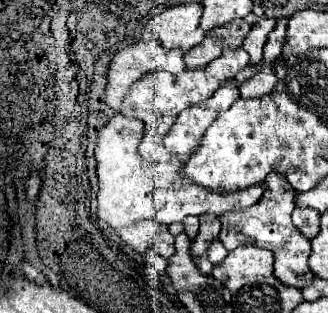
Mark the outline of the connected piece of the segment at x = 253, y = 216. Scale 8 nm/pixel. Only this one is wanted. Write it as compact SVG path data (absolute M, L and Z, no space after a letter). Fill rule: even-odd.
M272 171L266 179L270 179L270 177L276 177L278 181L268 185L268 189L264 189L260 201L252 209L238 211L238 213L224 213L220 217L220 223L222 223L220 241L228 251L232 251L236 245L242 245L242 243L248 243L248 241L256 243L258 247L270 249L276 257L276 261L274 261L276 279L282 281L284 285L304 289L312 283L312 269L308 269L310 241L290 221L290 213L294 209L294 189L292 189L292 185L288 185L288 181L282 173ZM232 227L236 227L236 233L232 233L234 231ZM234 237L240 239L240 241L234 241Z

